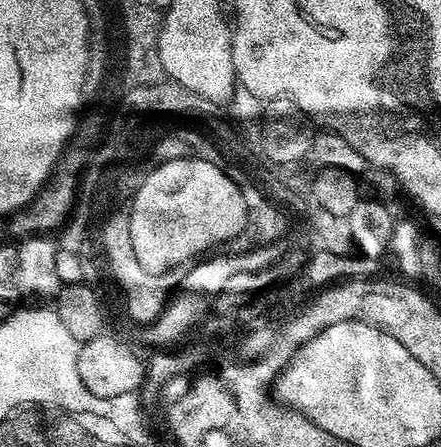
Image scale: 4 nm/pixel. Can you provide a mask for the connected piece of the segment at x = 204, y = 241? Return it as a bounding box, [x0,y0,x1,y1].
[129,155,248,272]

